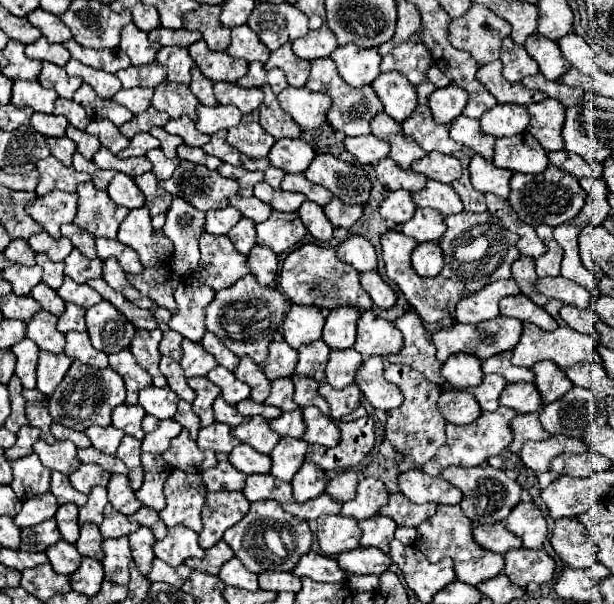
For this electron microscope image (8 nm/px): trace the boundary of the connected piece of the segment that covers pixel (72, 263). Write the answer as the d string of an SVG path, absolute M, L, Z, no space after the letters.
M73 249L63 263L65 263L65 275L71 277L75 283L85 283L89 279L101 277L101 273L103 273L103 261L101 259L91 261L91 259L79 255L77 249Z

